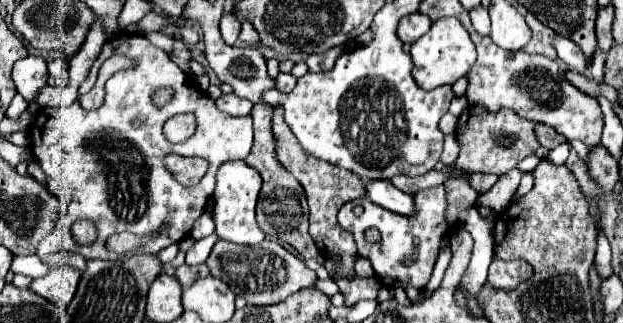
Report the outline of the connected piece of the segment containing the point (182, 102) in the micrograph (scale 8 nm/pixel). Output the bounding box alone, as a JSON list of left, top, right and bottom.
[29,33,253,259]

